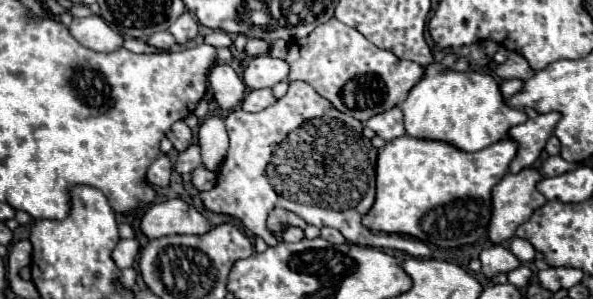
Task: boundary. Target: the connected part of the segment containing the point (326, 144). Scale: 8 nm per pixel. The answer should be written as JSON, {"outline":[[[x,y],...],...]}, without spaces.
{"outline":[[[289,82],[285,96],[261,112],[249,114],[235,108],[225,118],[225,126],[231,144],[223,168],[217,174],[215,188],[201,192],[201,200],[211,212],[241,220],[247,230],[261,236],[269,246],[275,244],[275,236],[267,230],[267,216],[273,208],[285,208],[317,228],[337,228],[351,244],[403,250],[415,258],[431,256],[425,242],[371,232],[361,224],[363,214],[375,202],[377,150],[363,136],[359,120],[339,112],[307,82]]]}

